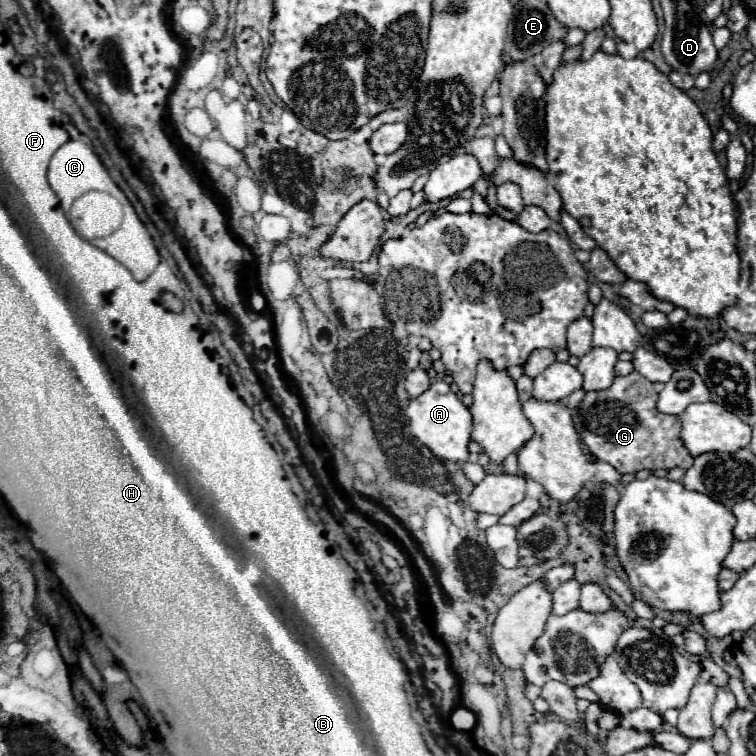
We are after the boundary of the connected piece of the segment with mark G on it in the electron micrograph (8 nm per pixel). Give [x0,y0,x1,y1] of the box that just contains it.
[580,372,694,474]

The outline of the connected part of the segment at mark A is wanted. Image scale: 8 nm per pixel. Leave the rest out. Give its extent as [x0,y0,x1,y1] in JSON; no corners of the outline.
[406,380,474,462]

